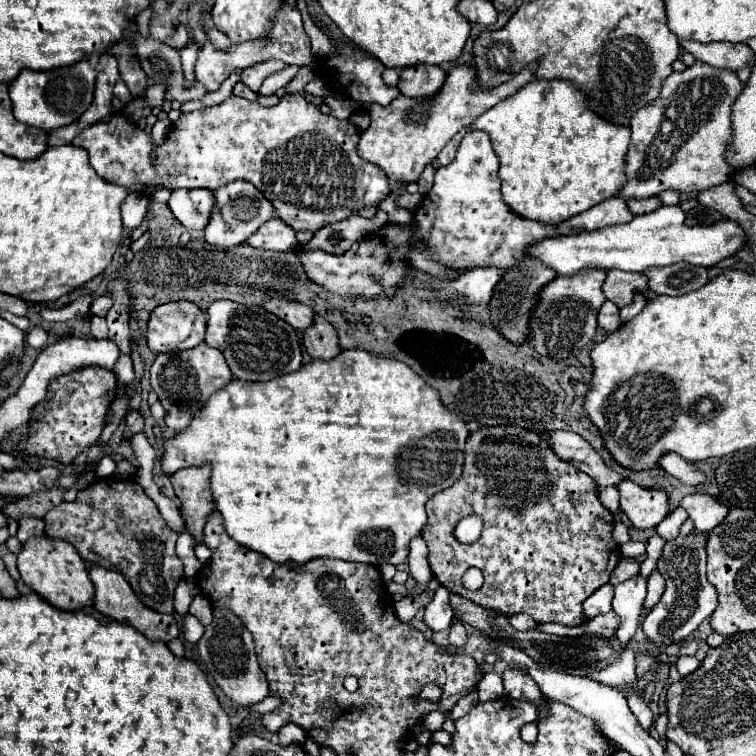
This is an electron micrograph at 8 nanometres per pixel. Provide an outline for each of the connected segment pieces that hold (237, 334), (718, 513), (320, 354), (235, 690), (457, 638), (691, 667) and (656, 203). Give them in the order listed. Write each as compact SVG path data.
M230 300L212 302L208 308L208 330L204 342L224 354L228 368L238 380L266 382L296 372L302 366L300 334L296 334L288 322L282 322L260 306L244 306Z
M700 492L688 494L680 502L680 506L688 512L688 516L696 524L698 532L710 532L728 514L728 508L722 502L718 502L710 494L700 494Z
M316 316L316 322L308 330L304 330L302 344L312 358L320 358L320 360L330 360L338 356L342 350L338 344L336 330L320 316Z
M212 608L212 616L214 620L206 626L204 636L198 640L202 664L234 704L250 706L260 702L262 698L268 696L268 680L264 678L264 672L258 666L252 634L242 624L242 620L226 608Z
M456 614L452 618L452 626L450 626L450 644L456 648L466 644L466 630L464 630L464 624L460 622L460 618Z
M680 656L680 658L676 660L676 668L678 668L678 672L680 672L682 678L688 676L690 672L694 672L698 666L700 666L700 662L698 662L694 656Z
M652 196L652 198L644 198L644 200L636 200L636 198L630 198L626 200L626 206L632 214L646 214L646 212L652 212L656 208L662 206L662 200L658 196Z

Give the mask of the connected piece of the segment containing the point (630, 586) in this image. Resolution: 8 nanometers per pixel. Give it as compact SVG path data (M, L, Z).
M640 574L614 588L612 610L622 620L618 634L616 634L620 638L620 646L628 646L630 638L636 632L636 626L638 626L638 620L642 614L644 596L646 596L646 578Z

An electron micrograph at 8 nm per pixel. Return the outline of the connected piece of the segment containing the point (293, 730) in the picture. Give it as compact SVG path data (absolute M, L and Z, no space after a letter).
M286 724L284 728L280 728L278 738L280 738L282 746L288 746L288 744L300 744L302 746L306 742L304 730L300 726L296 726L296 724Z

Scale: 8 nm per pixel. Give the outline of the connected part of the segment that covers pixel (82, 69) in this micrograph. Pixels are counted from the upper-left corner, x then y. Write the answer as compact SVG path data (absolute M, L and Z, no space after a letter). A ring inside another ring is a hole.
M80 60L72 66L62 66L56 70L28 70L24 68L16 80L10 84L10 98L14 102L14 116L18 122L36 126L42 130L54 130L72 124L90 106L90 94L94 96L96 70L88 60Z

